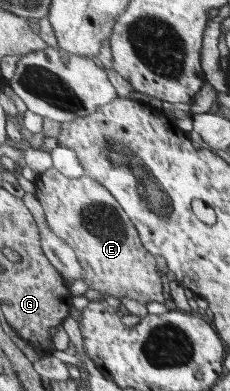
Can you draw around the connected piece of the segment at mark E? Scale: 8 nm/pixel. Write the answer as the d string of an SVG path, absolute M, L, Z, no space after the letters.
M55 167L39 174L34 184L37 189L35 194L45 209L43 216L49 229L65 240L65 243L77 253L79 263L86 271L83 282L87 284L89 289L97 291L103 297L110 296L119 300L122 300L123 297L129 297L129 299L135 299L143 304L165 303L163 275L159 271L160 269L157 269L155 255L146 249L134 222L131 221L129 214L111 193L111 190L107 189L106 185L89 175L80 178L67 176Z

